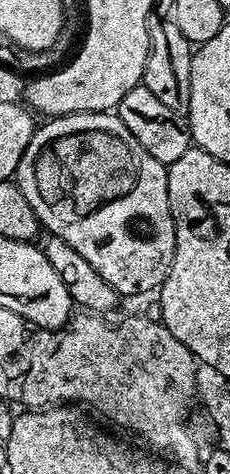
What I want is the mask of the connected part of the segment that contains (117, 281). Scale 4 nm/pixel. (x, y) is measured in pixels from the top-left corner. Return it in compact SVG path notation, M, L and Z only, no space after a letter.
M113 111L104 112L73 112L67 116L56 116L45 121L46 125L35 127L32 142L28 142L28 150L20 158L20 166L16 173L16 188L22 191L22 196L26 199L26 204L38 215L38 220L47 229L49 235L64 238L72 250L78 251L98 272L104 282L108 282L114 287L114 291L119 297L138 296L141 292L150 292L161 289L166 281L166 275L170 272L170 267L174 261L174 247L176 246L176 234L174 233L174 219L170 213L170 203L168 202L168 178L166 177L167 165L156 162L136 138L132 138L132 130L124 126L124 122Z

